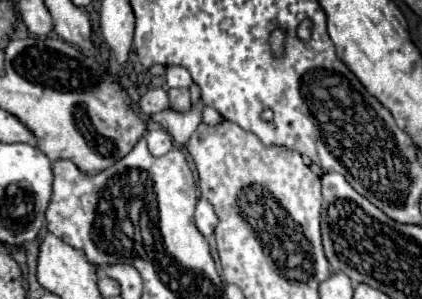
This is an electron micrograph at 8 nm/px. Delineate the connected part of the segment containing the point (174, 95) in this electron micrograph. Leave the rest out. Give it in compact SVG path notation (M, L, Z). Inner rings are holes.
M173 88L173 90L169 90L169 100L171 100L173 110L177 110L177 112L185 112L185 110L191 108L191 104L189 104L189 90L187 88Z

